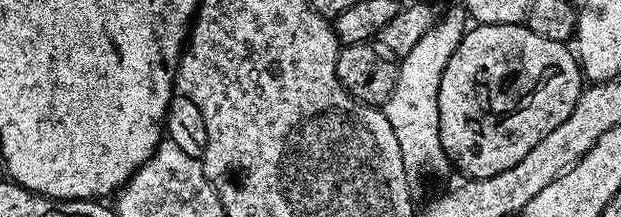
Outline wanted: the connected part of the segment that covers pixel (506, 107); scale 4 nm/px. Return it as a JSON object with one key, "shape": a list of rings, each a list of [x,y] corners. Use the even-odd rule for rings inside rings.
{"shape":[[[524,23],[477,24],[472,28],[465,32],[454,55],[450,55],[438,87],[440,142],[449,162],[455,168],[457,165],[468,179],[498,175],[498,171],[514,167],[514,163],[542,143],[558,123],[566,123],[586,85],[580,62],[565,42],[542,39],[542,35],[534,35]]]}

